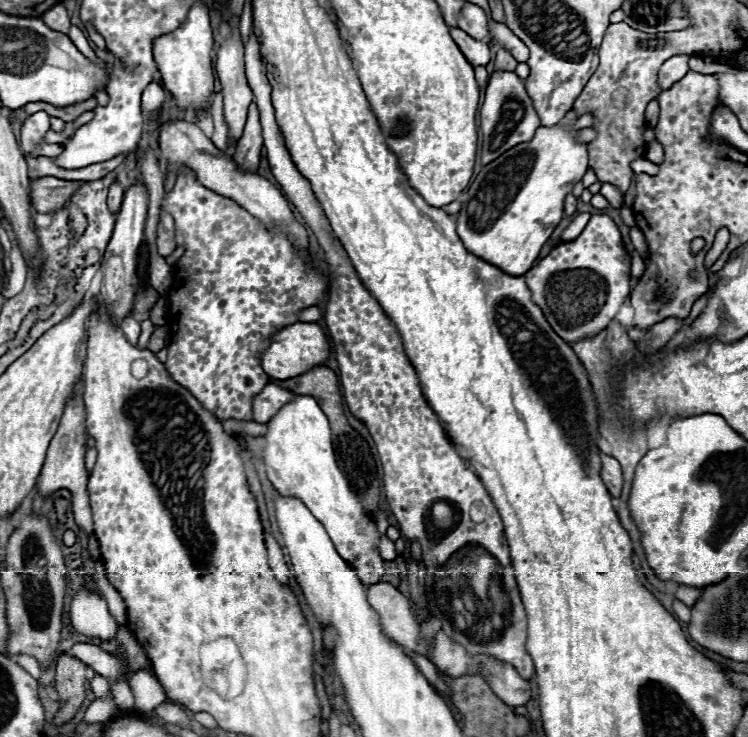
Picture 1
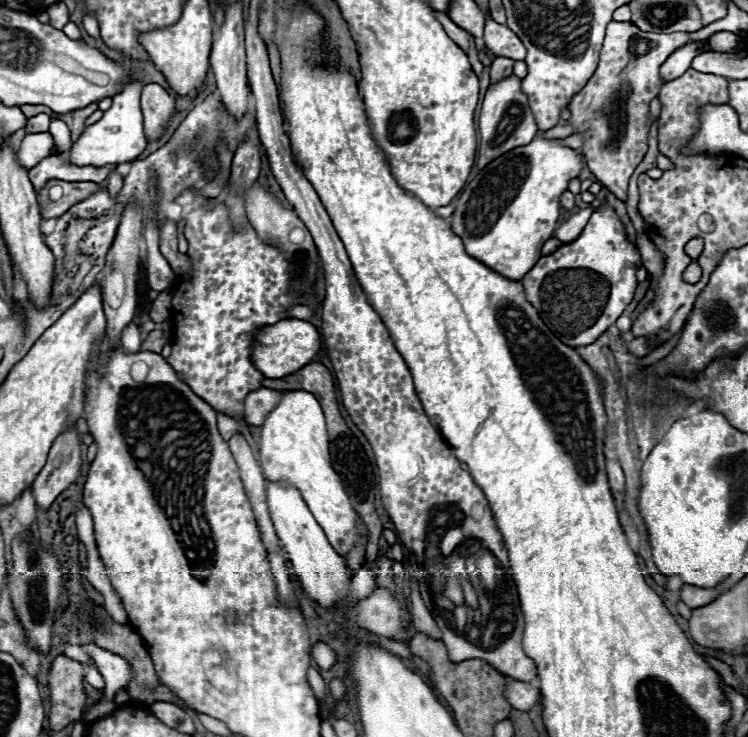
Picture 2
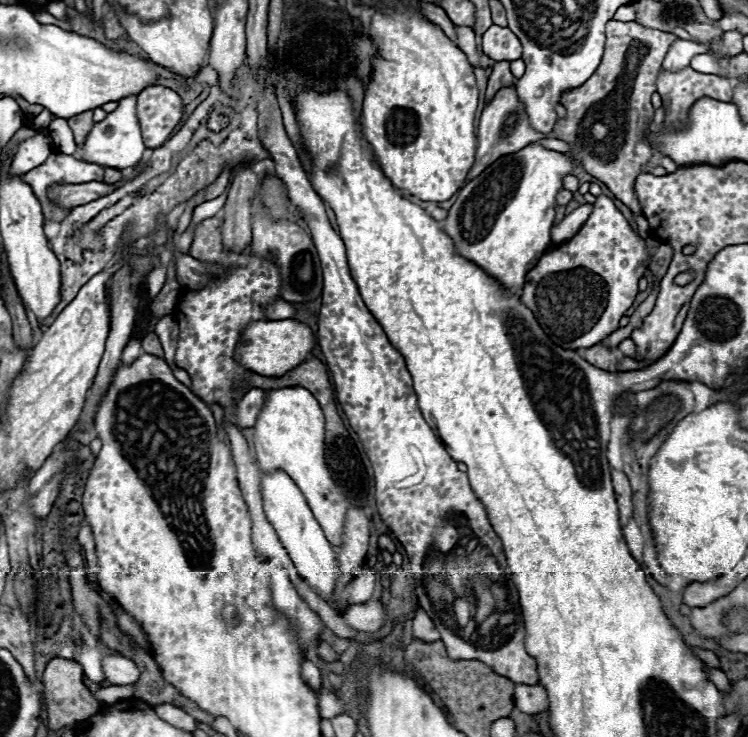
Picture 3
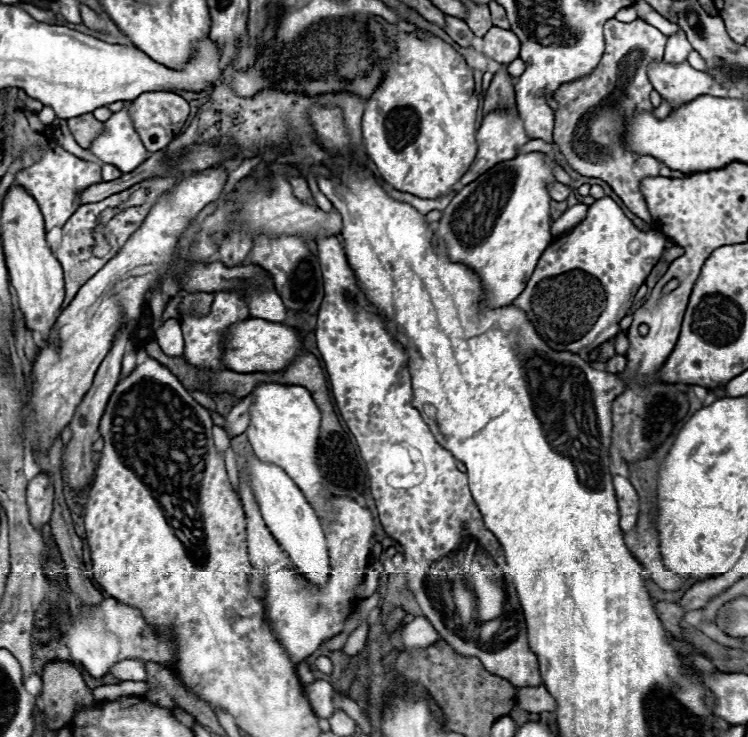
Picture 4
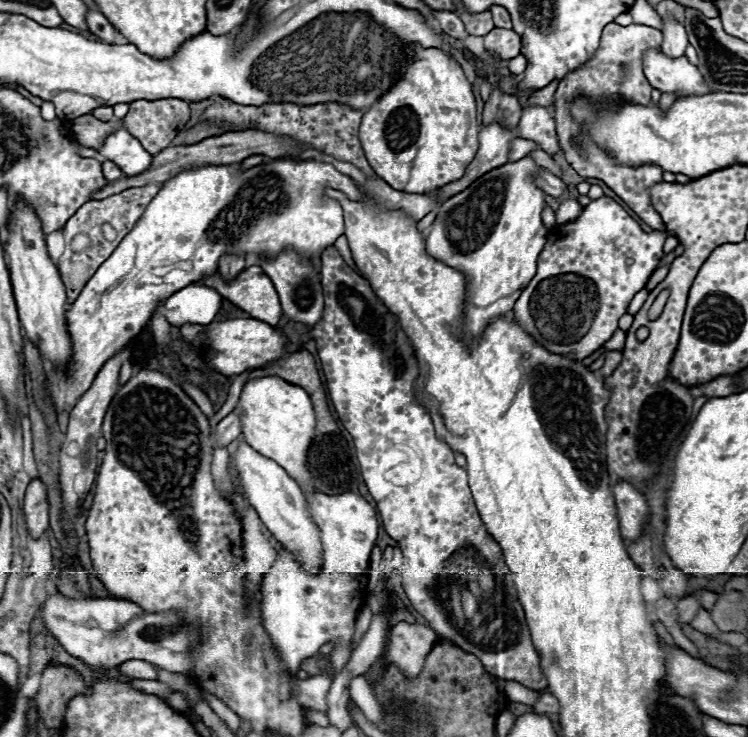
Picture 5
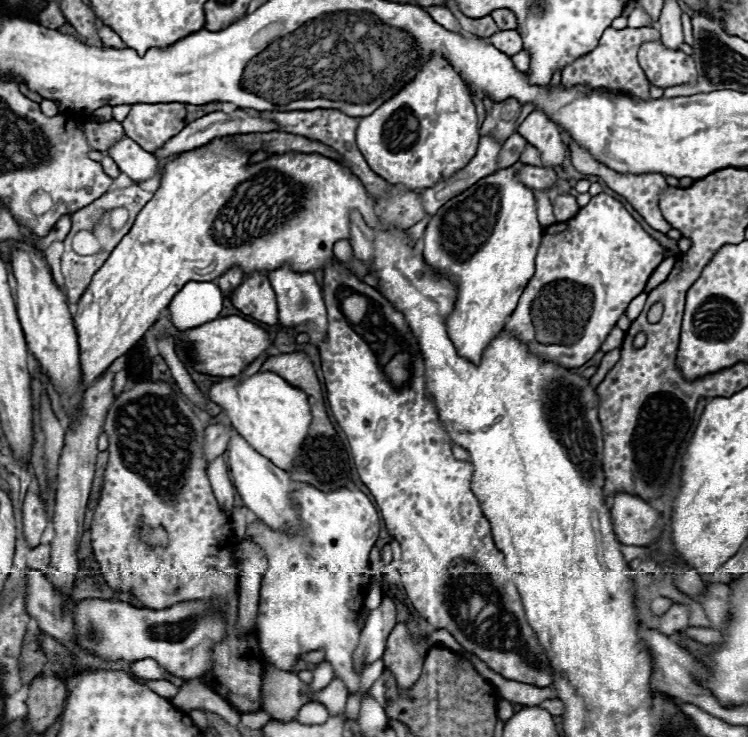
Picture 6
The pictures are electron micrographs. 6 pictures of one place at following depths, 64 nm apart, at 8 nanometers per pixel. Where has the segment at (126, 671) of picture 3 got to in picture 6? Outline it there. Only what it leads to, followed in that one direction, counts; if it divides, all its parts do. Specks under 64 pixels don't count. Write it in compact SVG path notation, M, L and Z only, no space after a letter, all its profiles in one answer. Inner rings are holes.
M144 658L144 660L132 662L130 672L132 672L132 676L142 678L142 680L162 680L166 670L158 662L154 662L152 658Z

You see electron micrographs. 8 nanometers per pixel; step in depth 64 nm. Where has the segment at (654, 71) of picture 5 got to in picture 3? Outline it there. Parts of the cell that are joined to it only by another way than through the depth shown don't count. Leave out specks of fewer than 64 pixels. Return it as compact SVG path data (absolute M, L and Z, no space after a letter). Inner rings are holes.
M690 66L676 72L660 70L656 86L666 110L664 124L668 126L676 122L684 124L688 108L696 100L700 100L700 96L712 96L716 100L732 100L732 88L728 80L716 74L696 72Z

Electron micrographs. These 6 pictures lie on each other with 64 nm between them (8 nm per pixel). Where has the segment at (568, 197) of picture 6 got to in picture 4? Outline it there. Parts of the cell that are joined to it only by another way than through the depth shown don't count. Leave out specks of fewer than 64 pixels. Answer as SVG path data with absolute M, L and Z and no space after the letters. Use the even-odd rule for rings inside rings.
M574 204L574 206L566 208L562 212L562 216L552 222L552 234L560 236L560 232L568 232L568 228L574 228L584 218L586 210L588 210L586 204Z

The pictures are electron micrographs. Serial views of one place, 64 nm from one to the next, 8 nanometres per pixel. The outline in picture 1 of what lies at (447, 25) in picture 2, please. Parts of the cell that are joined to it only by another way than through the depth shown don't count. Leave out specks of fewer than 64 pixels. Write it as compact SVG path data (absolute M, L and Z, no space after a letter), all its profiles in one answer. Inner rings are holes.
M448 26L454 42L458 44L458 48L464 52L464 56L470 60L470 64L474 66L486 66L490 62L490 48L486 42L478 42L472 40L464 30Z

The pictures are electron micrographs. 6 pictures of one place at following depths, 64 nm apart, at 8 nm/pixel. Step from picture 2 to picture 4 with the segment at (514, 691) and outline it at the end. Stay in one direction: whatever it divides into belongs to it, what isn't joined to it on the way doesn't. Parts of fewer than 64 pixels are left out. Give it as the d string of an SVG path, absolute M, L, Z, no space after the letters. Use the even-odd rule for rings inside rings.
M544 686L540 688L522 688L518 690L518 704L534 714L540 712L554 712L556 710L556 702L554 698L548 694L548 690Z

